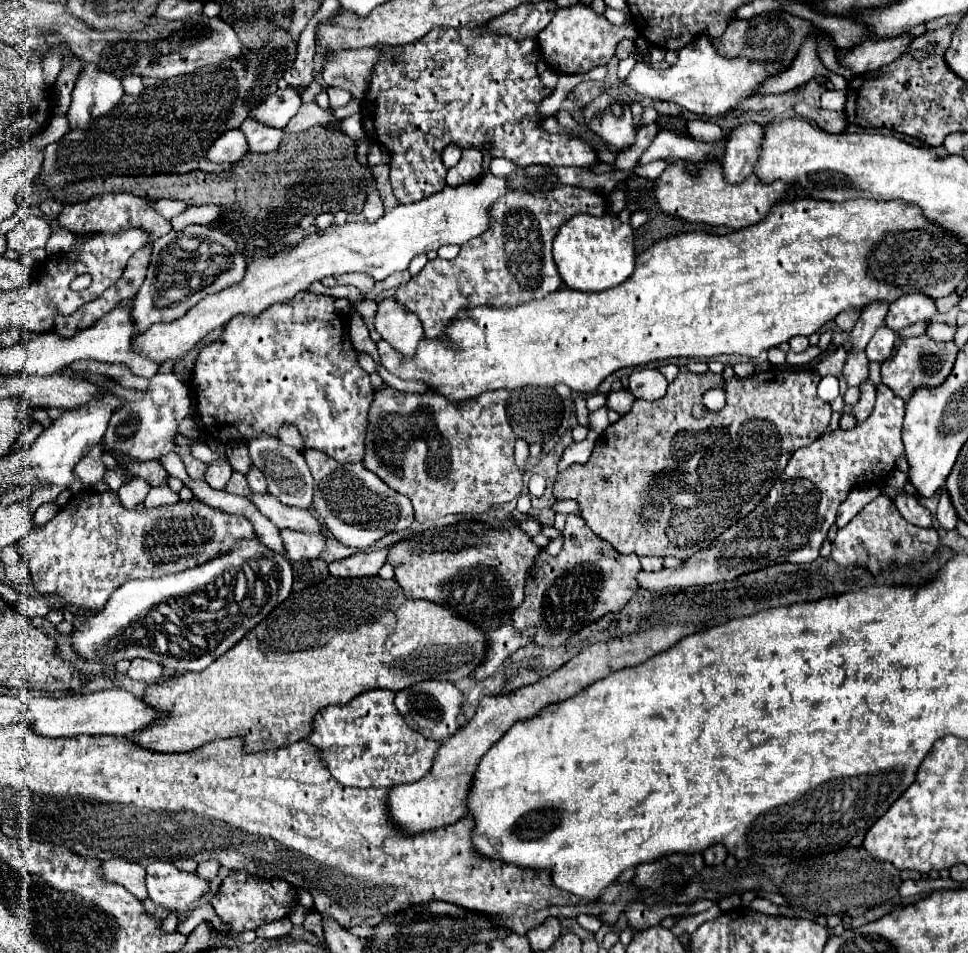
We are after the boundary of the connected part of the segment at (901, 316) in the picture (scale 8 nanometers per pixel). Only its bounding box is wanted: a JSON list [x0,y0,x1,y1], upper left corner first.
[885,294,937,330]

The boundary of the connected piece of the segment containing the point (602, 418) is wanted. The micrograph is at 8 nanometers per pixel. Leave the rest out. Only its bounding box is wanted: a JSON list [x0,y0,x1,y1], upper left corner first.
[589,406,609,434]

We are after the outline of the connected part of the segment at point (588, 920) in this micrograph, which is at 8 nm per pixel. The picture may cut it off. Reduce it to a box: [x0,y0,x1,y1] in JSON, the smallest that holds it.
[576,914,601,932]

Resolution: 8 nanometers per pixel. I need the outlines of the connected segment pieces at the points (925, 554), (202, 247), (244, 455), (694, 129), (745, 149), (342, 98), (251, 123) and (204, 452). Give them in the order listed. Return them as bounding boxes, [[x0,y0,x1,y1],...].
[[831,494,939,574],[133,226,245,332],[227,440,251,474],[687,120,723,144],[723,120,763,182],[327,88,351,108],[239,118,285,154],[190,442,215,464]]

